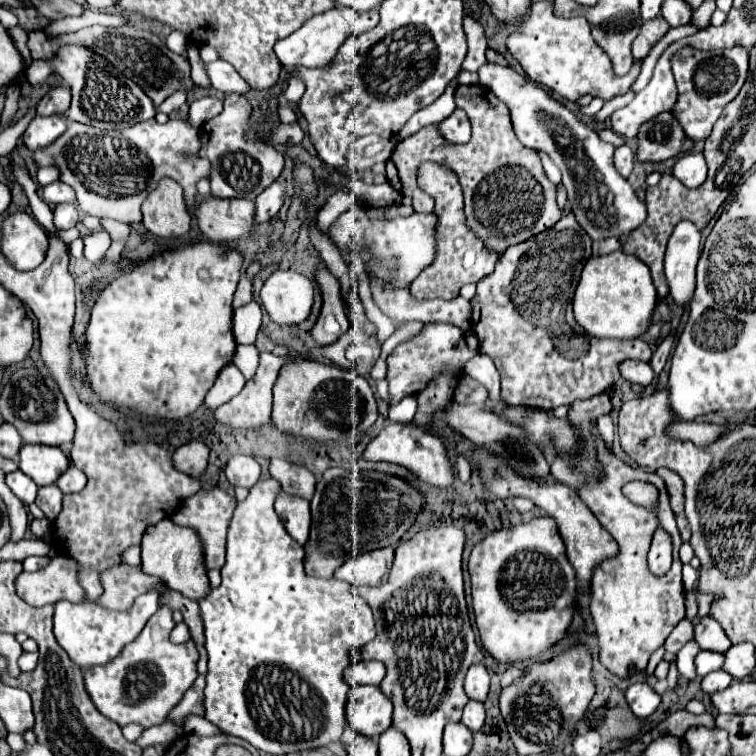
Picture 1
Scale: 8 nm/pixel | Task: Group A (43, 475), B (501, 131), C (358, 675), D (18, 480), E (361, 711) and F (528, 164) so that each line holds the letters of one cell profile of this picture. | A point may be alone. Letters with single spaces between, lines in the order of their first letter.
A
B F
C
D
E

